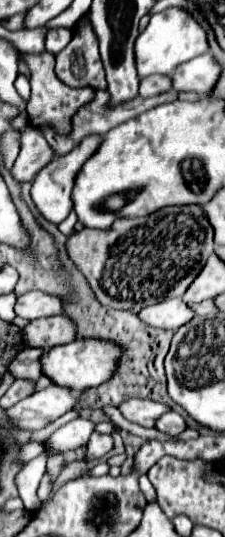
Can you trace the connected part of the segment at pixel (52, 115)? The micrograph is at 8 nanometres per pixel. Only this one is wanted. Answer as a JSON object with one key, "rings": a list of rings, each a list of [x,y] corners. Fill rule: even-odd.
{"rings":[[[44,52],[42,56],[34,56],[34,54],[28,54],[26,56],[28,60],[28,66],[30,66],[30,86],[32,86],[32,98],[28,102],[28,116],[30,116],[30,124],[44,124],[44,122],[50,122],[54,124],[54,128],[60,132],[60,134],[66,134],[70,130],[70,118],[74,116],[74,112],[90,102],[94,98],[94,90],[90,88],[68,88],[62,80],[56,78],[54,74],[54,56],[50,52]]]}

